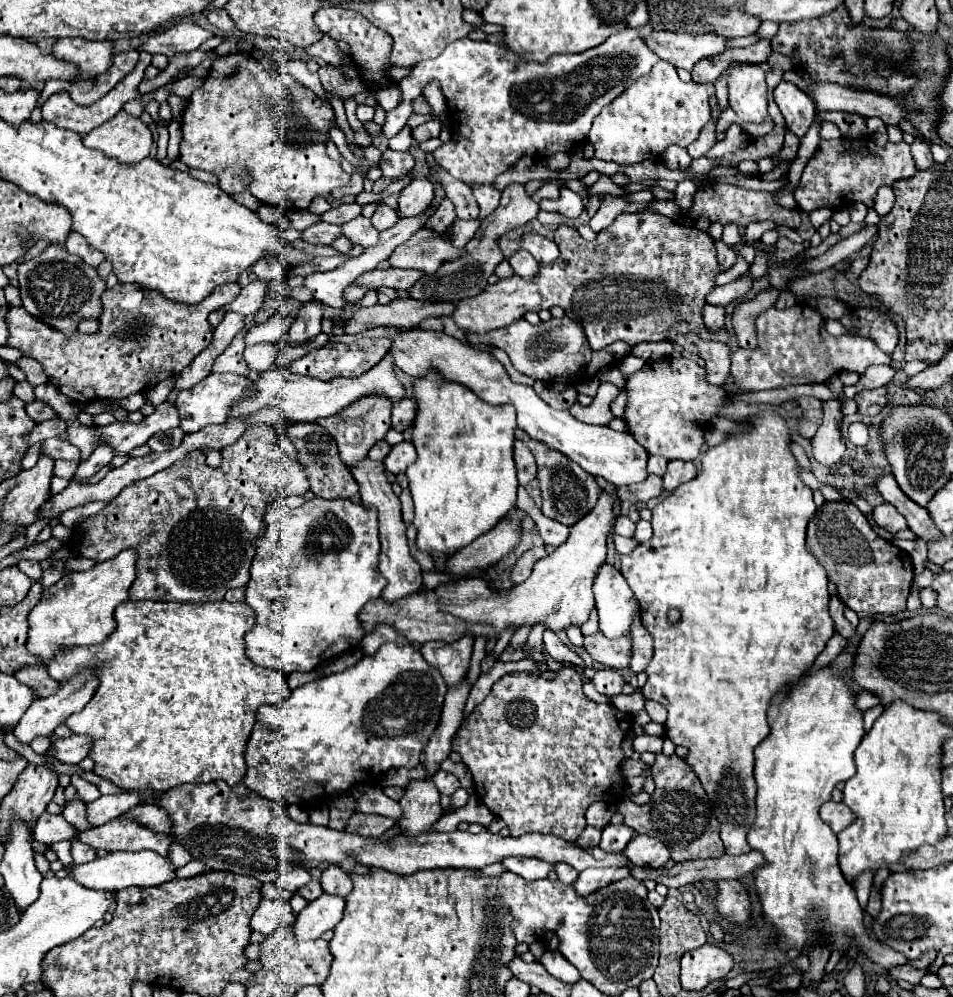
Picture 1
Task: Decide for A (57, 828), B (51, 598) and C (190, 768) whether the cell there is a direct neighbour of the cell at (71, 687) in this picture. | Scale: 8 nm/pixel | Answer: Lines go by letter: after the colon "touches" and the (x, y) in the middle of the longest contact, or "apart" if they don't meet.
A: apart
B: apart
C: touches (92, 694)

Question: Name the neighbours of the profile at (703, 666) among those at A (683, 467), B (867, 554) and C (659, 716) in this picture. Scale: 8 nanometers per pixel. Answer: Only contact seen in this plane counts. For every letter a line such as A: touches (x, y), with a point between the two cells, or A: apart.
A: touches (682, 483)
B: touches (810, 552)
C: touches (662, 705)

